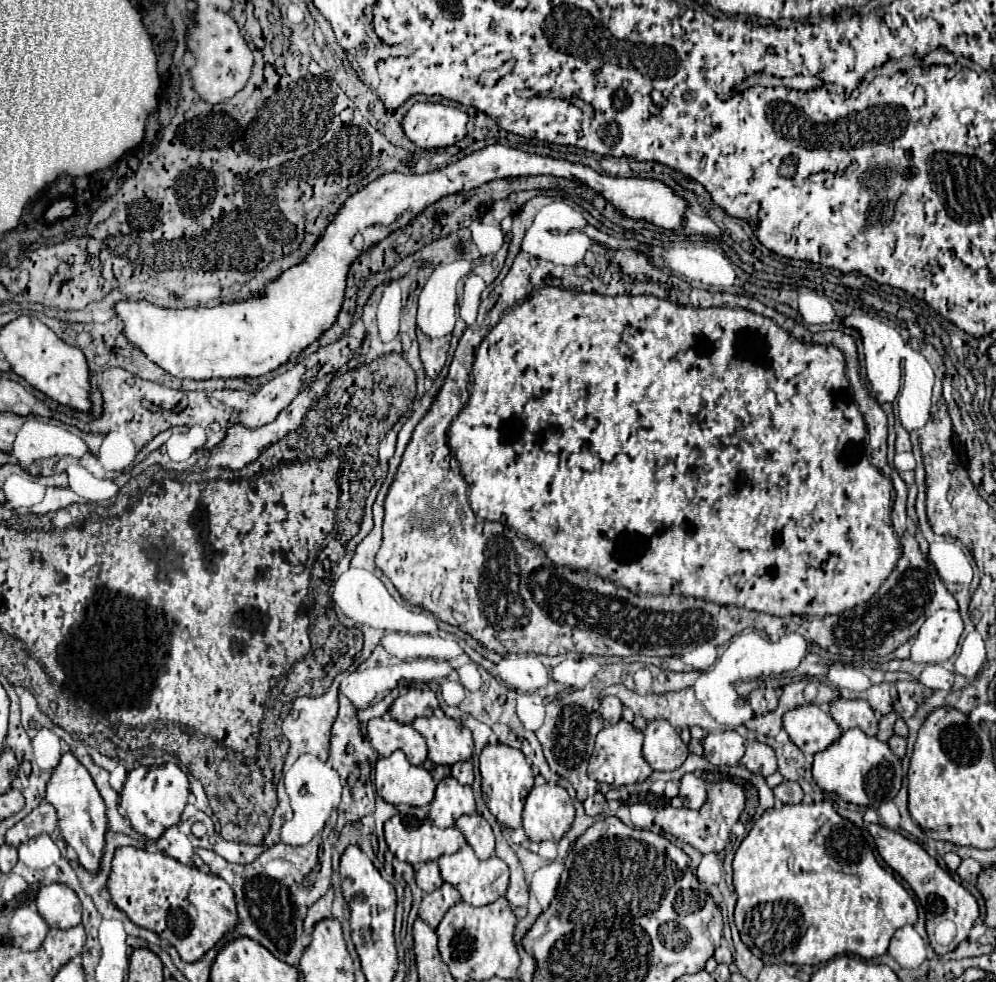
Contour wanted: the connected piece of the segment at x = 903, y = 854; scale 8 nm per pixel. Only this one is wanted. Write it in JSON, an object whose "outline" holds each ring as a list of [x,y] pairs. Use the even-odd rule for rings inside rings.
{"outline":[[[866,823],[866,829],[870,831],[874,843],[876,843],[876,849],[880,853],[880,857],[912,887],[912,891],[916,893],[918,901],[922,903],[924,911],[926,911],[926,931],[928,931],[928,937],[930,937],[930,945],[932,949],[938,953],[938,955],[944,955],[952,949],[958,947],[958,943],[962,943],[964,939],[968,939],[968,933],[974,925],[974,921],[980,917],[980,911],[978,911],[978,903],[976,899],[960,885],[956,883],[948,871],[944,871],[936,859],[932,859],[918,843],[912,843],[908,841],[906,837],[902,837],[898,831],[892,831],[892,829],[886,829],[878,823]],[[944,919],[950,919],[956,923],[958,927],[958,935],[956,939],[950,943],[950,945],[940,945],[936,943],[934,939],[934,929],[940,921]]]}

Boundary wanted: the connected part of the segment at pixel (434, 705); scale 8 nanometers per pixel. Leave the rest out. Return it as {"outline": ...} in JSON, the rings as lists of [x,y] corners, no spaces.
{"outline":[[[408,687],[390,707],[390,717],[398,723],[410,725],[414,719],[418,717],[432,717],[434,711],[438,709],[438,699],[434,695],[434,691],[426,689],[414,689]]]}

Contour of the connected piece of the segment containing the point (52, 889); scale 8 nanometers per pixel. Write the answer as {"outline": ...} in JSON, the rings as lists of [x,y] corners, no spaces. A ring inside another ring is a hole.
{"outline":[[[54,883],[42,887],[38,891],[36,905],[38,905],[38,913],[50,927],[70,929],[80,925],[80,915],[82,915],[80,899],[66,885]]]}

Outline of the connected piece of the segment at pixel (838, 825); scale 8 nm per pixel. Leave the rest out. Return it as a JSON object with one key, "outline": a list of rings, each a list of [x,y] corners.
{"outline":[[[830,801],[768,809],[738,847],[732,867],[738,895],[734,923],[740,939],[754,955],[778,965],[820,965],[836,955],[880,957],[888,951],[894,931],[904,925],[914,925],[918,917],[910,893],[878,865],[864,831],[848,819],[842,819]]]}

